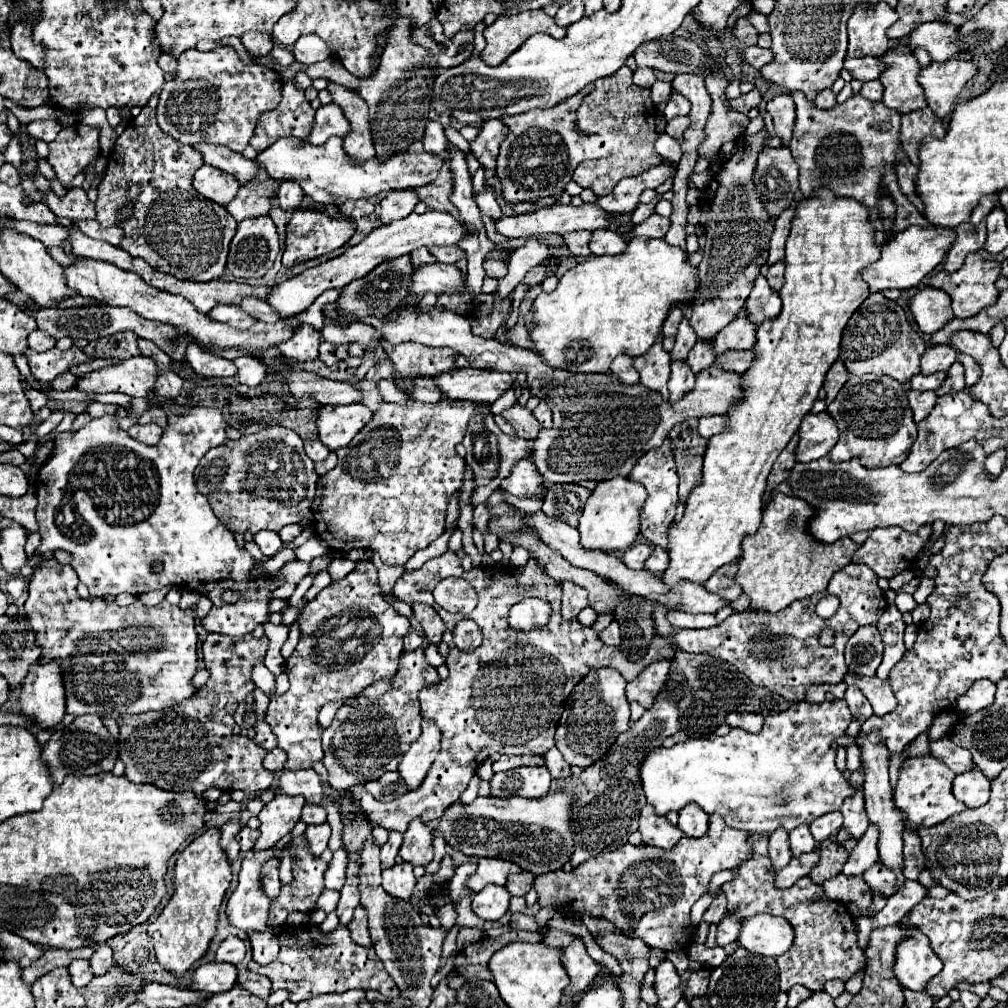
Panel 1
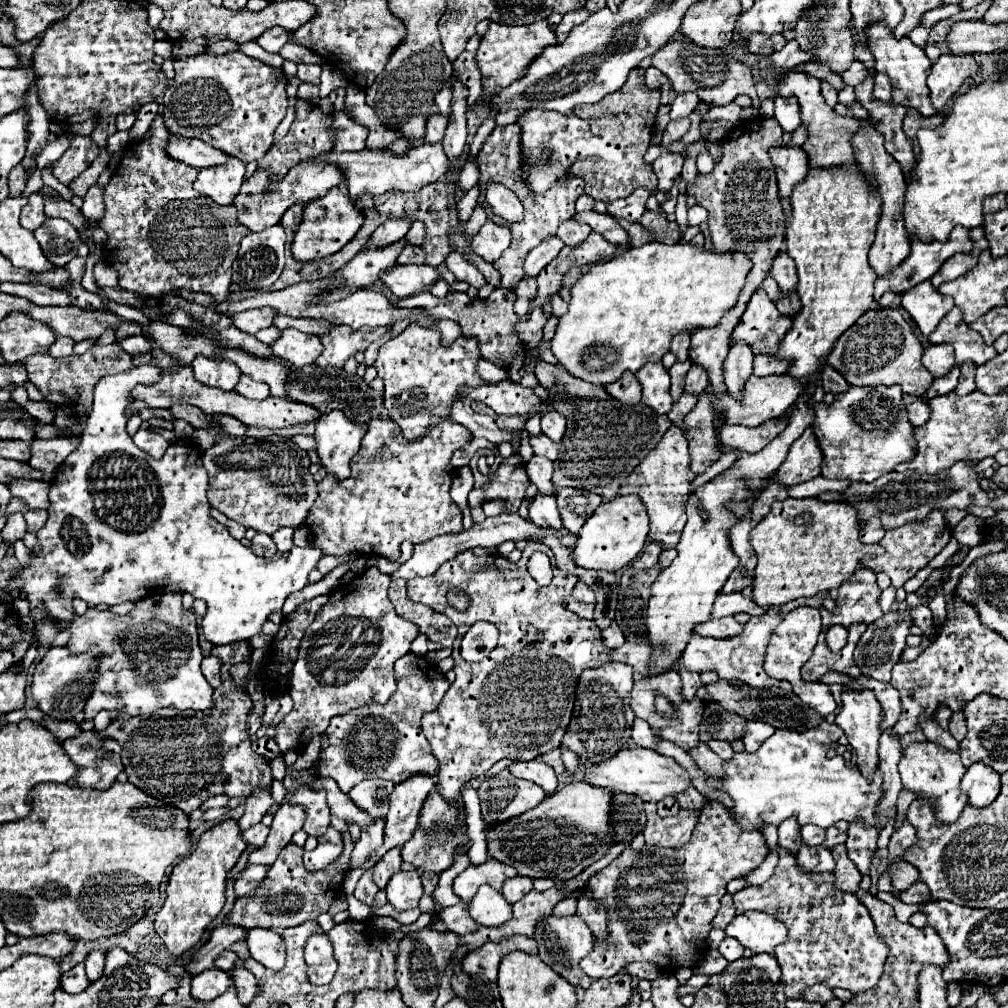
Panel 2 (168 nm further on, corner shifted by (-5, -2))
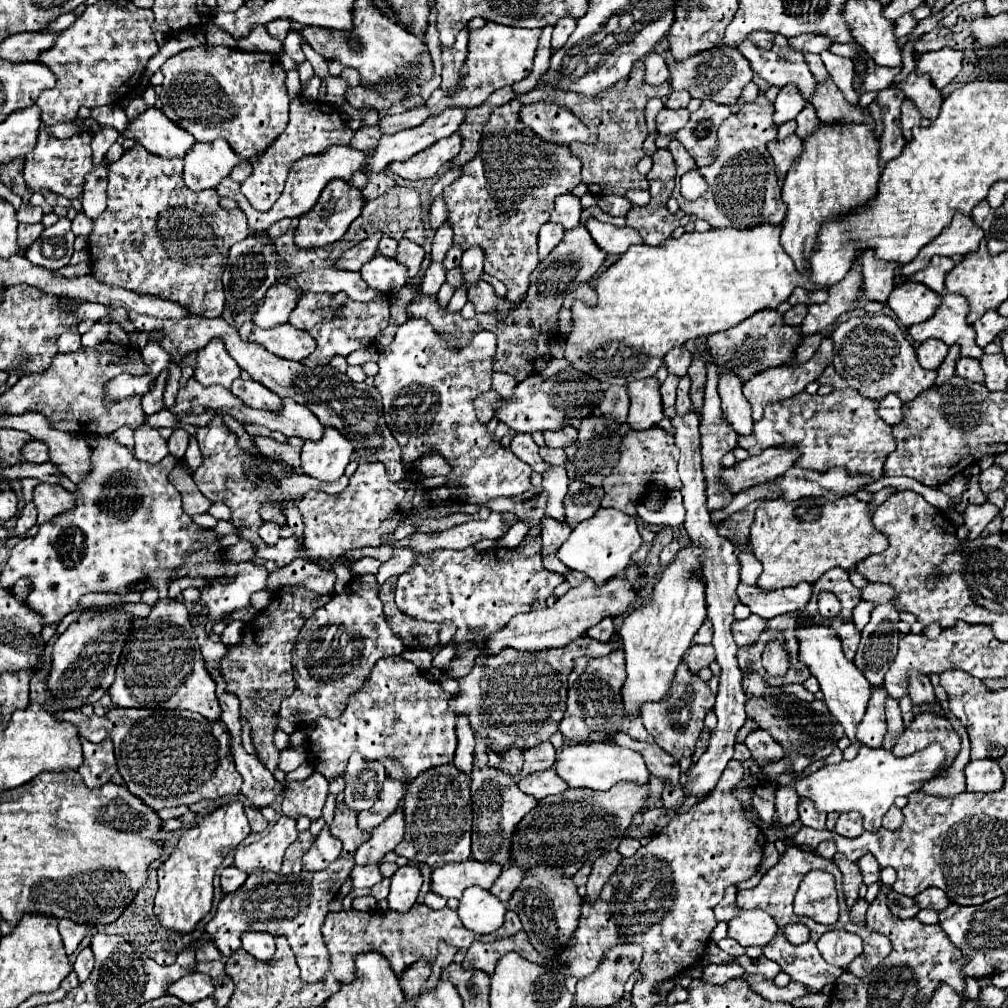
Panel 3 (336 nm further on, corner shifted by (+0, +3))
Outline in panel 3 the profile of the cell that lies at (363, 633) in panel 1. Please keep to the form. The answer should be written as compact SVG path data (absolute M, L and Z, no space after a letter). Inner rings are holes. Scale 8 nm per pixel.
M361 575L345 593L333 595L331 603L307 619L293 651L293 671L299 687L281 703L279 713L293 711L289 715L297 717L303 715L301 711L343 711L347 699L363 689L375 663L405 649L403 641L395 637L391 625L383 619L383 603L377 597L377 589L373 575ZM299 691L309 697L299 697Z

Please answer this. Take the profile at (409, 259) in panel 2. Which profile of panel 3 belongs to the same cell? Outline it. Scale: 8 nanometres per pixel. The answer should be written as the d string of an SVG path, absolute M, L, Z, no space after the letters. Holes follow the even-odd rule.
M381 237L381 241L379 241L379 245L377 245L377 249L379 249L379 253L383 253L385 257L395 257L395 251L397 251L397 241L395 239L391 239L391 237Z

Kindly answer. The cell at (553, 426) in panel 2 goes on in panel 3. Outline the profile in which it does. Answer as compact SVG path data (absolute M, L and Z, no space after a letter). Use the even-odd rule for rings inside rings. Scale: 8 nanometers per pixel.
M571 425L563 427L563 431L547 431L543 435L547 447L569 447L577 441L577 429Z

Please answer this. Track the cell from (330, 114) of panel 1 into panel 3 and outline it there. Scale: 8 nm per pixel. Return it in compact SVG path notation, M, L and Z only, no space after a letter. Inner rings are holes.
M361 127L359 131L355 131L353 139L351 139L351 147L363 151L365 155L371 155L375 151L375 147L379 145L379 139L383 137L381 129L375 127Z

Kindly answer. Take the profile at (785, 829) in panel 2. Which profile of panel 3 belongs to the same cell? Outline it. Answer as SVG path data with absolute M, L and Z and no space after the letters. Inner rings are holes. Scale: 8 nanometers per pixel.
M779 787L779 789L777 789L775 811L779 813L779 821L781 821L781 823L791 825L793 821L799 819L799 815L797 815L797 805L799 805L799 795L795 793L793 787Z

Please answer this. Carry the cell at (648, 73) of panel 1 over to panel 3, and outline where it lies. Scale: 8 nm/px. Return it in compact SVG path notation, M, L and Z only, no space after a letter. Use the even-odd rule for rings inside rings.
M649 53L645 59L645 81L649 85L661 85L663 81L669 79L669 69L667 69L667 63L663 59L663 55L659 53Z

